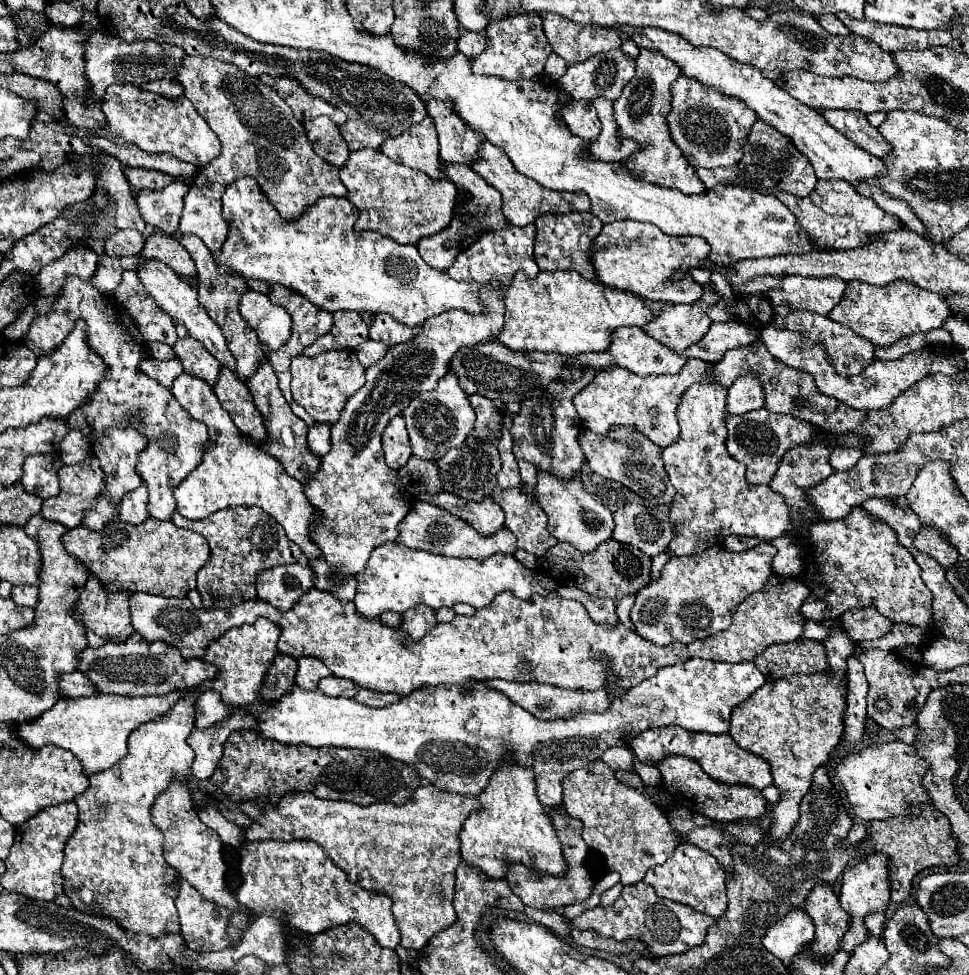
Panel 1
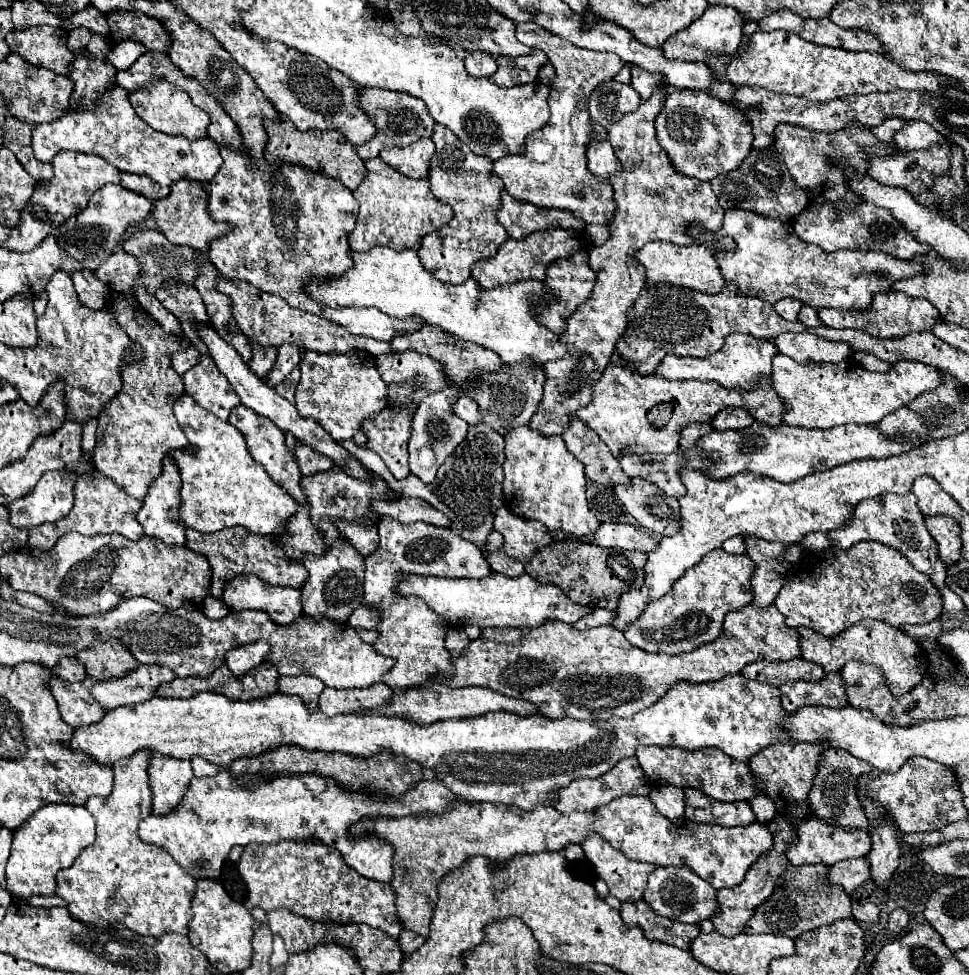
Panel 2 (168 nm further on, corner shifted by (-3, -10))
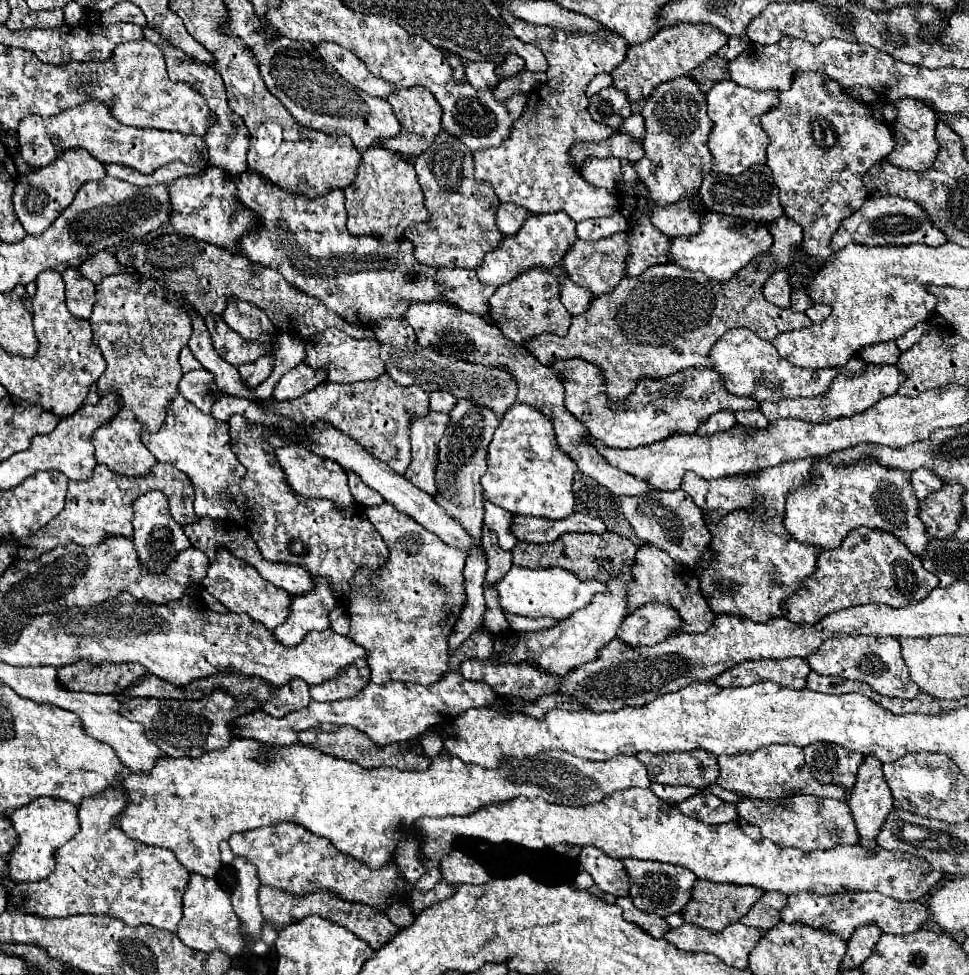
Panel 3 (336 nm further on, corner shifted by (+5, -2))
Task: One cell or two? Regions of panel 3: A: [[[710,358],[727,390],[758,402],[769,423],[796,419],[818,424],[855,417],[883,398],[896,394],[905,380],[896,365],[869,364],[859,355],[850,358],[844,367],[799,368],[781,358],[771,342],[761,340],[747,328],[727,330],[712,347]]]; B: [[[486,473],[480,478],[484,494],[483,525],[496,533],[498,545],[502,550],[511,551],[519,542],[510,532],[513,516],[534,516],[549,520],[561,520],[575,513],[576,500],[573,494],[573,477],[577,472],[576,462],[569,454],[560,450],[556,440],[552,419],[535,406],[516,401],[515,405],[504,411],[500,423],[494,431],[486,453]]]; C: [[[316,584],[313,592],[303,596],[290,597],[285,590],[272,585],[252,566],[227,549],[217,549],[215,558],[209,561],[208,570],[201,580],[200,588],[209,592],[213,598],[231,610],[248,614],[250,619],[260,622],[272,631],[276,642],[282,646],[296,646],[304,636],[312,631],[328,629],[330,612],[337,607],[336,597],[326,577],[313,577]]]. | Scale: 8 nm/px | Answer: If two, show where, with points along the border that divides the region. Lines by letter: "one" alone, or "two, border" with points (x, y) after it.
A: two, border (869, 365), (856, 376), (840, 373), (822, 395), (759, 403)
B: two, border (485, 499), (503, 507), (513, 515)
C: two, border (292, 597), (287, 618), (271, 630)

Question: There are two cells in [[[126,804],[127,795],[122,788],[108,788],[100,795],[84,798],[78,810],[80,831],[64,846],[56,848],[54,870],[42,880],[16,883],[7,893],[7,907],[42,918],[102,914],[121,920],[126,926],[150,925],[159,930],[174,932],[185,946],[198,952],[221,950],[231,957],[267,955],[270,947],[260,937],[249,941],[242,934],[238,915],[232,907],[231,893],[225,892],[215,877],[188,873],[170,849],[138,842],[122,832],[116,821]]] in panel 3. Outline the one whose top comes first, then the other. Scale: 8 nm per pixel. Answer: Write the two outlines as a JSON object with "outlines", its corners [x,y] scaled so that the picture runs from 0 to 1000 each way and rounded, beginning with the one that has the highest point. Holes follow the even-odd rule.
{"outlines":[[[[111,808],[103,815],[87,818],[80,831],[83,852],[66,868],[58,870],[56,892],[43,903],[17,906],[7,916],[7,930],[43,942],[105,937],[125,944],[130,950],[155,949],[181,957],[184,946],[188,943],[188,921],[194,909],[196,895],[175,871],[142,864],[126,853],[120,842],[130,825],[131,815],[126,808]]],[[[196,895],[194,909],[188,921],[189,938],[184,946],[181,958],[191,970],[204,976],[219,977],[228,974],[235,981],[263,979],[271,982],[278,977],[277,971],[268,961],[257,965],[250,958],[249,948],[239,930],[238,916],[232,915],[223,905],[222,899],[215,901],[206,896]]]]}

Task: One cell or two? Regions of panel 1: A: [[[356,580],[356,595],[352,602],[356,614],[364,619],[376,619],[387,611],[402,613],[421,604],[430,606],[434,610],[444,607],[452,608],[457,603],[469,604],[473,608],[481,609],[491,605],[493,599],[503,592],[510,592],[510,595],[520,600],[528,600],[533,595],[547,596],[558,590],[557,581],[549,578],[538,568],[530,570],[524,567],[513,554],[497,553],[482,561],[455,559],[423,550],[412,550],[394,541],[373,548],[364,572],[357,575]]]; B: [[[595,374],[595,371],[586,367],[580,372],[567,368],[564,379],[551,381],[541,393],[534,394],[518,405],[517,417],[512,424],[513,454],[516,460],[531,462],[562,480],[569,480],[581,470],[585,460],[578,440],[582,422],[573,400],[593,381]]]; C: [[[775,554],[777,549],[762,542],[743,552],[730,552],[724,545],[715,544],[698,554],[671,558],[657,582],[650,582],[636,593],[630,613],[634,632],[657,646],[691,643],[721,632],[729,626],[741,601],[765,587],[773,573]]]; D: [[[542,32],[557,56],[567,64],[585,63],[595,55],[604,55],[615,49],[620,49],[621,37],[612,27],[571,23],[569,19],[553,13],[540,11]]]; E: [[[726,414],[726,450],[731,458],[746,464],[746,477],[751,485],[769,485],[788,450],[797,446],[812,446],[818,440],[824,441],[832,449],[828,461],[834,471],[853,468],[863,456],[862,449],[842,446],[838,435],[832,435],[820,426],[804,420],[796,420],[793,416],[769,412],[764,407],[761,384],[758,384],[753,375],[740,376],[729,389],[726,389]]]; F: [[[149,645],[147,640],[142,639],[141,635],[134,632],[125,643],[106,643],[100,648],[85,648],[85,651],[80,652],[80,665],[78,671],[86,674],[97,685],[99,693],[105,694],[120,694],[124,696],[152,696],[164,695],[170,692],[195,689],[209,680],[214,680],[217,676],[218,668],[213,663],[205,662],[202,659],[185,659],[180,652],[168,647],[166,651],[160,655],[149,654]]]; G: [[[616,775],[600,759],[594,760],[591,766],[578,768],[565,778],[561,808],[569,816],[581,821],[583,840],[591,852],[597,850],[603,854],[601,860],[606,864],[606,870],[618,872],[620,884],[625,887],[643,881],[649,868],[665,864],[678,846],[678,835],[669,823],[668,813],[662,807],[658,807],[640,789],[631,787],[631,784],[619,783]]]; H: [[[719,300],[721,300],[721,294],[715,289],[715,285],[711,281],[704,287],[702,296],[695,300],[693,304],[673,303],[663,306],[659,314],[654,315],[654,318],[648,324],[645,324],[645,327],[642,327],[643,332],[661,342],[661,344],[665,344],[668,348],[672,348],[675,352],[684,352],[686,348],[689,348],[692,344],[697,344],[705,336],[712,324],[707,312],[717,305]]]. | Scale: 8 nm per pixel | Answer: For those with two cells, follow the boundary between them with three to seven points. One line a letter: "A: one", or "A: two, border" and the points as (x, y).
A: one
B: one
C: one
D: one
E: two, border (764, 407), (752, 409), (745, 413), (727, 415)
F: one
G: one
H: one

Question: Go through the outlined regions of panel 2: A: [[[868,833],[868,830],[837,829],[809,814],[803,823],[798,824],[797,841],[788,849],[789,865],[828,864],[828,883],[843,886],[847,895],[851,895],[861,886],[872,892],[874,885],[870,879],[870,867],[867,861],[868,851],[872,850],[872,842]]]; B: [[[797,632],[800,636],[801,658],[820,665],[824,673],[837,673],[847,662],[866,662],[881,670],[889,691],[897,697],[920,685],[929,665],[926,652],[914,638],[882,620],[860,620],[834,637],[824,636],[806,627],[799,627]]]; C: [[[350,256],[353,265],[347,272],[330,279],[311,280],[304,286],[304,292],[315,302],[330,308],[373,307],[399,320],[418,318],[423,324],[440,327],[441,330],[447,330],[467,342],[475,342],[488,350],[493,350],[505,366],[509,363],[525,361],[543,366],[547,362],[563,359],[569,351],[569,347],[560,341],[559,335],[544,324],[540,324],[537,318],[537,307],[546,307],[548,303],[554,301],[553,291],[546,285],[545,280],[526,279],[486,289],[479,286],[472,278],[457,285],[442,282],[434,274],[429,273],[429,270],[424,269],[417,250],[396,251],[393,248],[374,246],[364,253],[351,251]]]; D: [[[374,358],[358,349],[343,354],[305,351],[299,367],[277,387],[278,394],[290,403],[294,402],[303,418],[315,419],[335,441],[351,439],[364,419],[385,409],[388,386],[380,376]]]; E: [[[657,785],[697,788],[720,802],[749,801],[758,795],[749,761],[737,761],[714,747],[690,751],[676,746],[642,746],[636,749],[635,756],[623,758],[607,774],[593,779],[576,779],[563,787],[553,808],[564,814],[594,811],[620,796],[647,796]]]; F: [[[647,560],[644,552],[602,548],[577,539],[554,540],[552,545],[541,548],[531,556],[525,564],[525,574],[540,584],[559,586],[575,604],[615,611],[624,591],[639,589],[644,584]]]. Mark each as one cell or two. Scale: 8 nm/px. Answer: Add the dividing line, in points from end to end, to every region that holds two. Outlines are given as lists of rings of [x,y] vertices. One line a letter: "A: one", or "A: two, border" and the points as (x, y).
A: two, border (866, 857), (842, 859), (829, 867)
B: one
C: one
D: two, border (299, 367), (300, 377), (295, 385), (294, 401)
E: two, border (635, 754), (635, 758), (643, 773), (654, 785)
F: one

